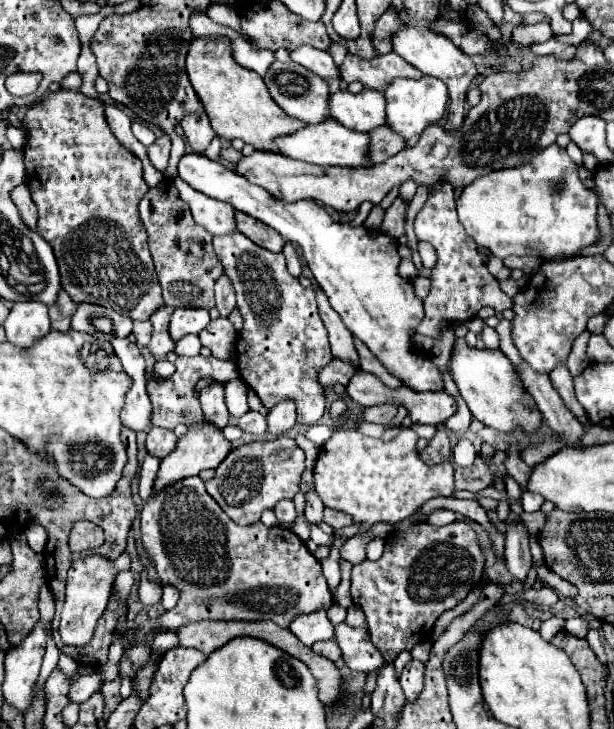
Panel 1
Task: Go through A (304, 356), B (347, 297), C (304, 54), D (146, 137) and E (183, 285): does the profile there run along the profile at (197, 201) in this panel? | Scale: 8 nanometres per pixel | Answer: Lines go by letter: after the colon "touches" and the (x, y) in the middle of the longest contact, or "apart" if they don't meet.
A: touches (225, 234)
B: touches (206, 194)
C: apart
D: apart
E: touches (189, 210)

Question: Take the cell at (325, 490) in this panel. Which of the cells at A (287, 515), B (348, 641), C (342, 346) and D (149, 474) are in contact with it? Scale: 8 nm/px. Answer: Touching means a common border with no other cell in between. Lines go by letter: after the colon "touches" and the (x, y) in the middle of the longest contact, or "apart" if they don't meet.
A: apart
B: apart
C: apart
D: apart

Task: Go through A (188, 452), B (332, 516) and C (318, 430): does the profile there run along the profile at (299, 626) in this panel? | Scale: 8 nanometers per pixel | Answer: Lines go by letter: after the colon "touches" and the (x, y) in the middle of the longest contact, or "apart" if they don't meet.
A: apart
B: apart
C: apart

